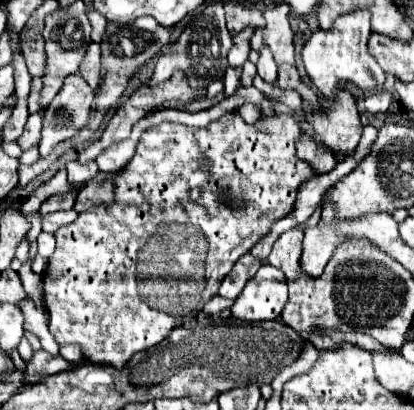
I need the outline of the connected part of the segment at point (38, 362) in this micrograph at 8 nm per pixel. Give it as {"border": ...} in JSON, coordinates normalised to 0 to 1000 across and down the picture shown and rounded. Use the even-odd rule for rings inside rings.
{"border":[[[97,851],[92,861],[82,861],[77,880],[68,885],[68,915],[63,915],[53,939],[82,939],[97,924],[106,924],[111,915],[126,915],[126,910],[140,910],[140,905],[159,905],[159,900],[174,900],[174,895],[179,890],[164,885],[159,876],[150,876],[145,866],[126,871],[121,861]]]}

